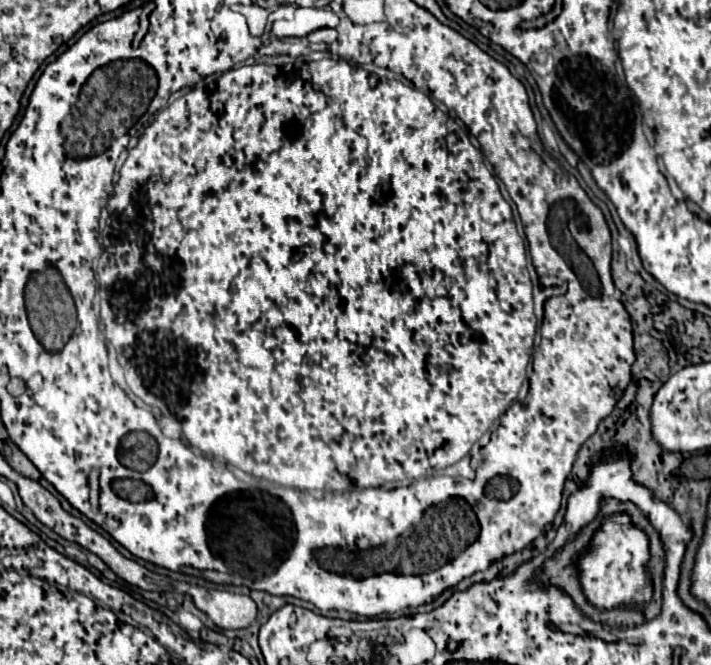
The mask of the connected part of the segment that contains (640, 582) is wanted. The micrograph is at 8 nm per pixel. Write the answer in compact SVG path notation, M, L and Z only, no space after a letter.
M626 514L610 516L594 534L592 550L576 558L580 570L580 584L588 600L598 608L616 606L644 606L652 598L652 584L648 584L644 564L648 562L648 538L642 530L634 528Z

